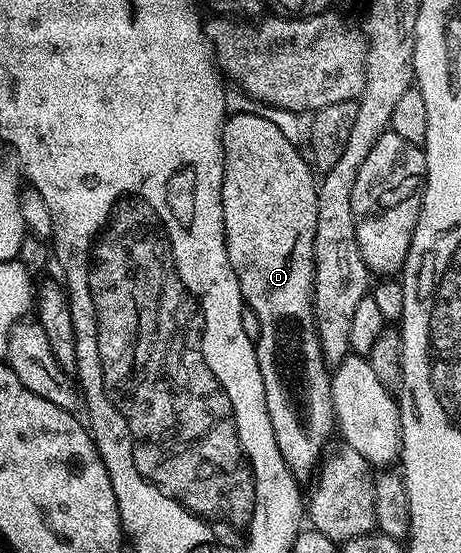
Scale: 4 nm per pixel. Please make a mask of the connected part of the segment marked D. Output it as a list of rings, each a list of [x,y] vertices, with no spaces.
[[[252,111],[229,114],[220,126],[220,140],[224,150],[222,217],[226,249],[230,265],[238,277],[240,296],[261,325],[260,336],[254,342],[262,385],[266,389],[266,409],[274,429],[274,441],[278,441],[278,453],[282,453],[282,461],[286,461],[296,482],[304,485],[321,466],[320,454],[338,427],[332,404],[332,376],[324,358],[324,348],[320,346],[320,331],[316,327],[316,308],[312,298],[318,179],[309,160],[305,156],[304,160],[299,149],[292,144],[291,137],[274,120],[264,115],[255,115]]]

